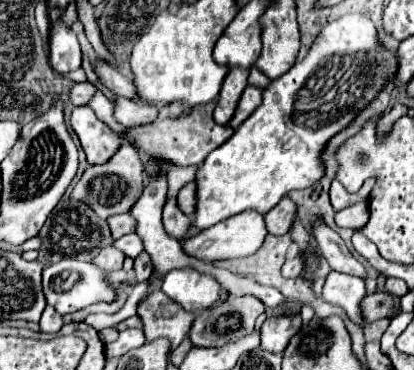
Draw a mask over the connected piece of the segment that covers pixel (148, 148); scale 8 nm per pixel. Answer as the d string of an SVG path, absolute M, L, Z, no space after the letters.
M171 102L171 104L161 106L159 118L153 124L131 128L129 136L133 138L135 148L139 150L143 158L155 156L173 166L191 166L191 164L201 166L207 154L215 150L217 146L221 146L233 134L229 126L215 124L213 108L215 108L215 102L209 102L209 104L199 104L193 110L185 112L181 102Z

